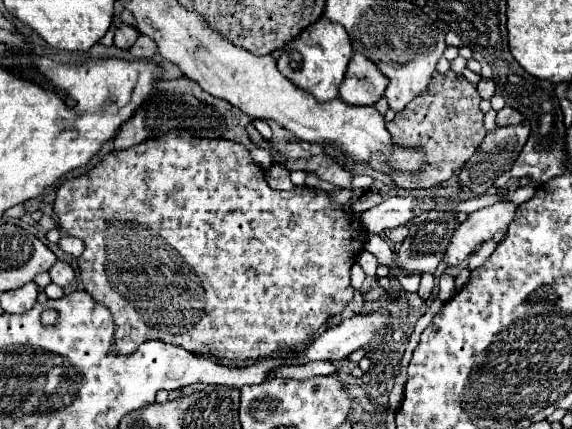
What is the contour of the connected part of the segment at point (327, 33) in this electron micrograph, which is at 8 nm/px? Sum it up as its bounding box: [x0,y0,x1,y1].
[278,17,352,101]

